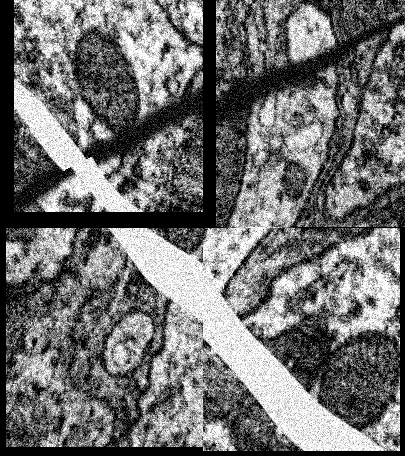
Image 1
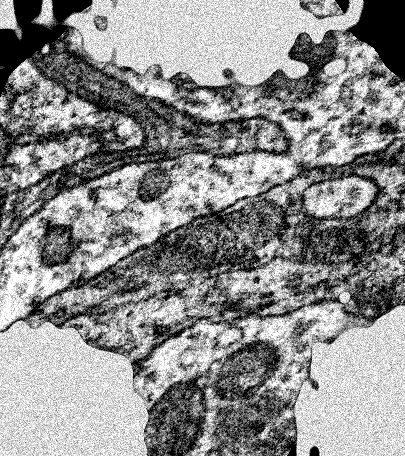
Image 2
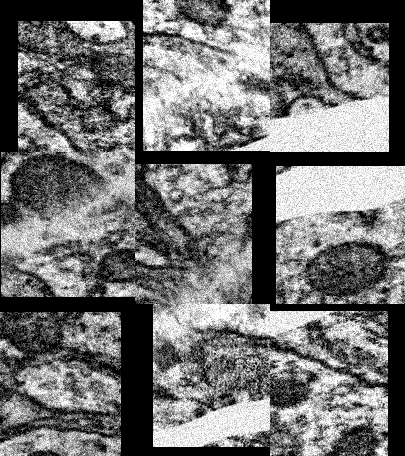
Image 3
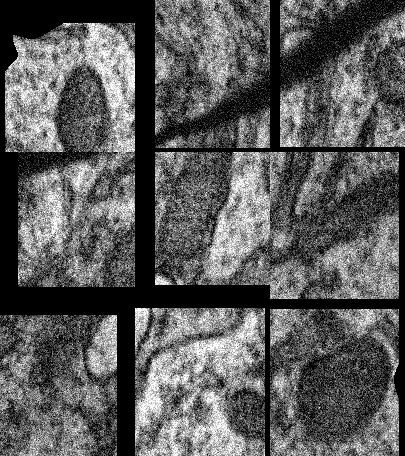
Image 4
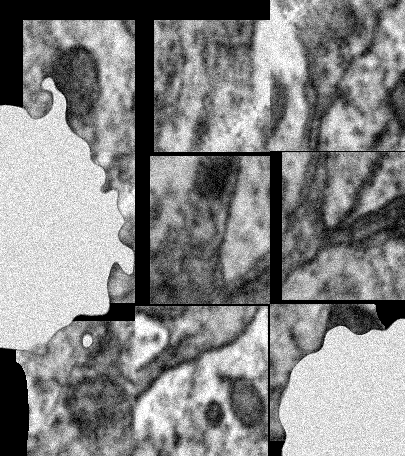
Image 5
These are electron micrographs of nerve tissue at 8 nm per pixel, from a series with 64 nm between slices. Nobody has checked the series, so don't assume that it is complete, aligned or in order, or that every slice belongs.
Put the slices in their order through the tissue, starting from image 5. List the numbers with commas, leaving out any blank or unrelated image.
5, 3, 4, 2, 1

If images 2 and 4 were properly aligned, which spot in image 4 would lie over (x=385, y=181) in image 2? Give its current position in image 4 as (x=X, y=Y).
(x=95, y=391)

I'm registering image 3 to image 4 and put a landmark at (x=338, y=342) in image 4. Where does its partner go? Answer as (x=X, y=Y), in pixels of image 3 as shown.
(x=24, y=204)

